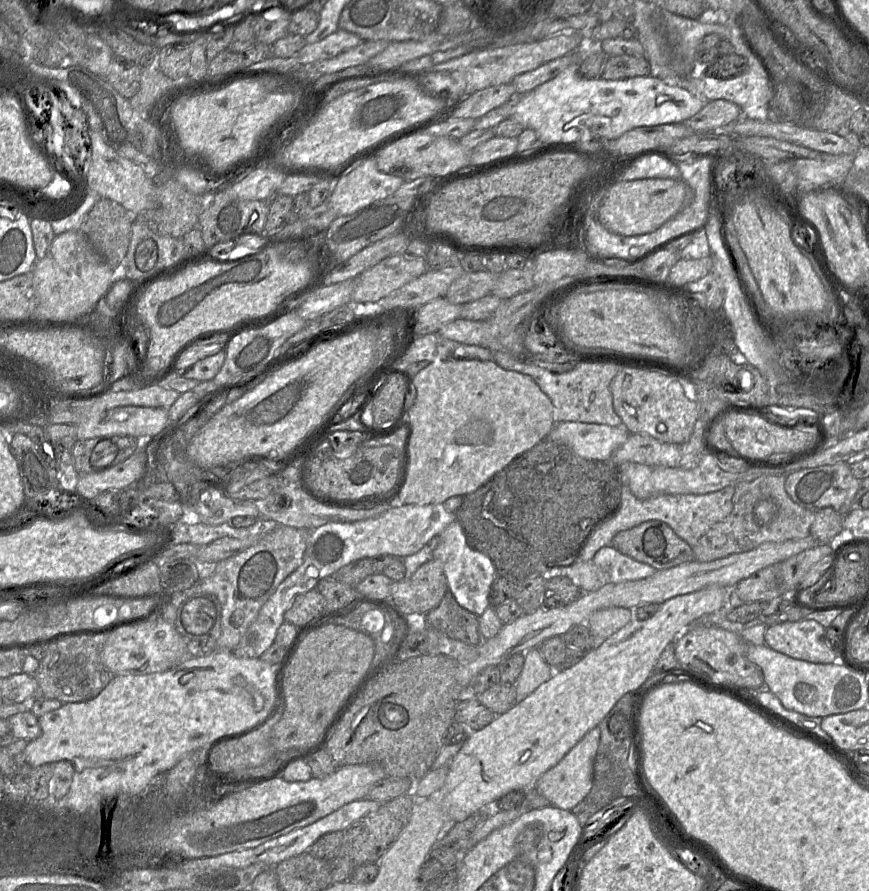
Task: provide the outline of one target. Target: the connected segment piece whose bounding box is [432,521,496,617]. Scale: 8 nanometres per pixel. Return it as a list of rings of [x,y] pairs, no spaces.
[[[457,521],[452,522],[439,534],[439,544],[433,551],[432,558],[441,563],[448,591],[456,601],[463,608],[480,617],[490,606],[489,592],[496,578],[496,570],[490,558],[469,546]]]

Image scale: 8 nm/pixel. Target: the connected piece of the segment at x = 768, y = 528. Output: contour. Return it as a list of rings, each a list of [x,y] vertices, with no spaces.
[[[762,475],[752,481],[744,481],[735,485],[733,509],[730,515],[715,523],[692,547],[694,559],[709,562],[724,558],[731,554],[750,551],[766,542],[779,542],[804,538],[810,535],[810,527],[816,511],[811,511],[795,503],[785,489],[784,475]]]

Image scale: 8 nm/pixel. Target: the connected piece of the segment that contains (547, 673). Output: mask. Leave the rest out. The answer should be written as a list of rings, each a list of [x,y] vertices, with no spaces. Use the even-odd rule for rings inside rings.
[[[538,647],[525,652],[525,662],[520,676],[514,684],[516,692],[516,702],[522,701],[541,684],[549,680],[554,668],[544,660]]]

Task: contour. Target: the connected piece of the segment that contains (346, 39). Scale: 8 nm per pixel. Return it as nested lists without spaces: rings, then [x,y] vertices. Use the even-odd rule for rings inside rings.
[[[338,29],[321,41],[306,44],[297,57],[301,64],[333,58],[340,53],[356,47],[363,40],[356,34],[343,29]]]

